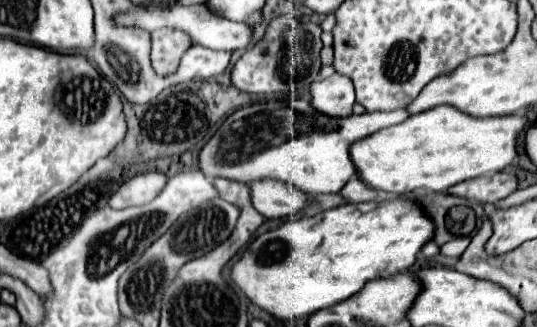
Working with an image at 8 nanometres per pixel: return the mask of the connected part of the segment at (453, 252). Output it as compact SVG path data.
M462 236L462 238L454 238L446 244L440 246L440 254L444 256L450 256L450 258L460 258L464 254L464 250L468 248L470 244L470 236Z

